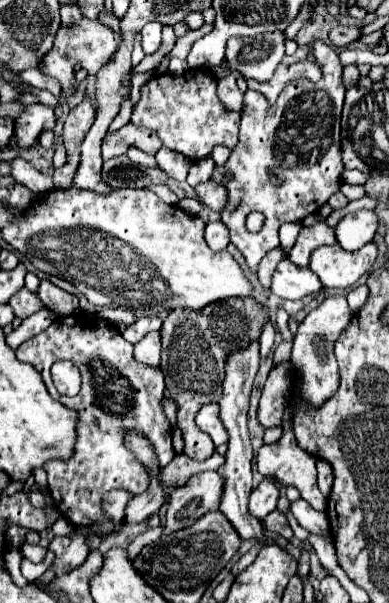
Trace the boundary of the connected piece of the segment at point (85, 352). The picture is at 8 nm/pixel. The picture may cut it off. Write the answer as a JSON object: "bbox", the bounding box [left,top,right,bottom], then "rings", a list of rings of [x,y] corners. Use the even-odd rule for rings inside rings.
{"bbox":[16,315,174,527],"rings":[[[86,315],[58,317],[44,333],[32,337],[16,349],[16,357],[30,363],[44,379],[52,399],[80,413],[76,453],[68,461],[50,461],[44,465],[48,473],[50,495],[60,511],[72,525],[86,527],[104,517],[102,495],[110,489],[126,489],[140,495],[150,485],[150,471],[126,447],[124,433],[136,429],[152,443],[158,455],[158,467],[166,467],[174,459],[172,429],[162,413],[160,401],[164,397],[164,373],[160,367],[144,365],[134,359],[134,345],[128,343],[116,325]],[[60,359],[70,359],[82,375],[82,389],[76,397],[66,397],[56,391],[50,367]]]}

